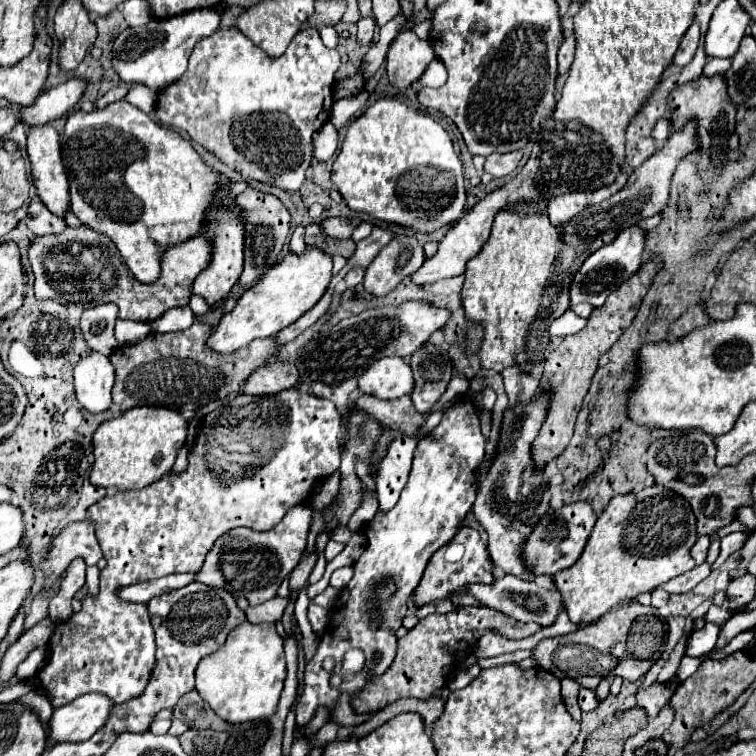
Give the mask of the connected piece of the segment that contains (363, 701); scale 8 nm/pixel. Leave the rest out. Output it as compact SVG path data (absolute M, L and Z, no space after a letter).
M455 606L455 610L447 614L429 614L397 640L397 656L389 670L383 676L369 678L367 684L351 696L349 704L355 712L365 714L377 712L399 698L411 696L427 700L449 682L449 676L457 670L457 656L463 654L465 648L473 648L483 634L495 632L505 638L527 638L539 628L541 626L535 622L517 622L507 614L485 606Z

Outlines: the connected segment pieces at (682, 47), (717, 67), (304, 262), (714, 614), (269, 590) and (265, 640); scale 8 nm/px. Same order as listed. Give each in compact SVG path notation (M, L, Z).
M693 22L689 26L689 30L685 32L675 56L673 56L673 64L675 66L685 66L687 62L691 62L695 50L697 50L697 44L699 44L699 24Z
M711 58L705 68L703 68L703 76L715 76L715 74L723 74L727 72L731 66L731 60L719 60L719 58Z
M307 246L303 254L289 252L283 258L283 262L271 268L255 286L251 286L251 290L243 292L233 312L227 312L221 318L219 326L213 330L209 338L209 348L221 354L229 354L231 350L247 346L255 338L269 338L279 330L287 328L321 300L333 278L331 268L333 268L331 256L319 248Z
M711 604L711 608L707 610L707 614L705 614L705 620L707 622L713 622L713 624L719 624L719 626L723 626L729 618L733 616L733 610L731 610L731 606L717 606L717 604Z
M297 504L289 510L289 514L271 530L257 532L251 528L233 528L219 536L205 556L203 568L195 574L197 582L203 582L211 588L223 588L233 596L243 596L251 606L259 606L265 600L277 596L277 588L283 578L295 568L299 562L299 554L305 550L307 534L311 526L313 506Z
M243 622L233 628L227 636L227 642L215 650L211 656L205 656L197 666L197 690L201 698L215 710L229 724L239 724L247 720L259 720L275 714L277 702L283 690L285 680L285 658L283 658L283 638L277 634L275 624L251 624Z

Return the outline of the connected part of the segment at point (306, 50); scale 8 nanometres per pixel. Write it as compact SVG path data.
M311 26L299 30L289 48L275 60L237 28L217 30L209 38L197 42L187 72L159 92L157 118L169 128L187 130L195 142L203 144L213 156L243 174L245 180L259 180L283 190L299 190L305 180L305 170L313 160L311 136L331 116L331 86L339 64L339 52L325 48L319 30Z

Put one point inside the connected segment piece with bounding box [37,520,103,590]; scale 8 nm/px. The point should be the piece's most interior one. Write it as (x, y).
(78, 539)

